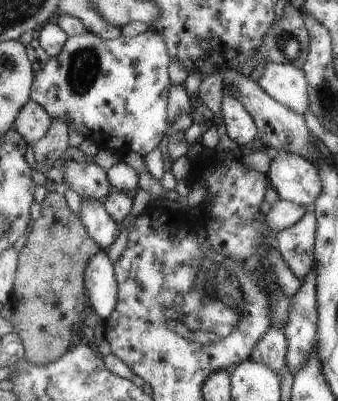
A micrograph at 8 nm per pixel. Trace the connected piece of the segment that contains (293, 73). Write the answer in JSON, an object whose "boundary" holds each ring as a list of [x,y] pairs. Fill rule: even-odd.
{"boundary":[[[268,61],[257,83],[272,97],[298,114],[309,109],[308,83],[303,69]]]}

